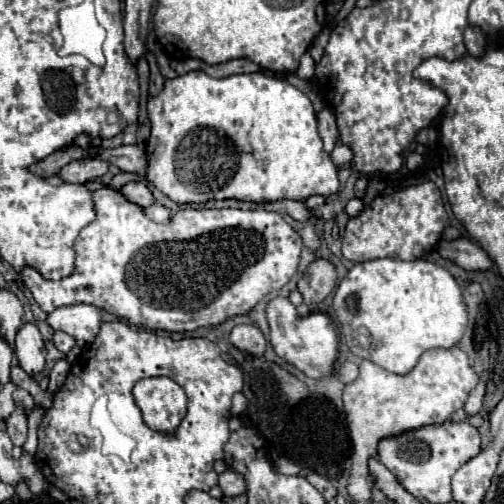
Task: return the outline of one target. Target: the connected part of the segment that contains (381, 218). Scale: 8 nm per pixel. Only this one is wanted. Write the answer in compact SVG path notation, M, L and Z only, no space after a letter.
M422 182L386 198L374 198L374 202L364 208L360 216L350 218L344 234L342 254L352 262L366 262L376 258L416 260L438 244L446 226L448 214L444 210L440 190L434 182Z

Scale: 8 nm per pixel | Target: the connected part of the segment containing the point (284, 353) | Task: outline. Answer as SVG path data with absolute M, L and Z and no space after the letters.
M276 296L266 306L266 316L270 324L270 342L280 358L294 364L298 370L302 370L310 378L330 376L336 354L338 354L338 336L336 330L326 314L308 314L306 318L296 314L296 308L288 298Z

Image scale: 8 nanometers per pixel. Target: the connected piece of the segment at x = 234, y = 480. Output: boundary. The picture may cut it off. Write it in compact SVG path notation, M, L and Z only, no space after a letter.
M224 470L218 476L218 486L222 488L224 496L238 496L238 494L246 492L244 476L240 476L238 472L232 472L232 470Z

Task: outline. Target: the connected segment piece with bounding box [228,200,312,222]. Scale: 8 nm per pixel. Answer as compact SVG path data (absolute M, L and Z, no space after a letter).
M228 200L228 206L236 206L236 208L244 208L244 210L272 210L278 214L288 214L298 222L308 222L310 220L310 210L306 208L304 202L298 200L278 200L278 202L264 202L264 204L254 204L254 202L236 202L236 200Z

